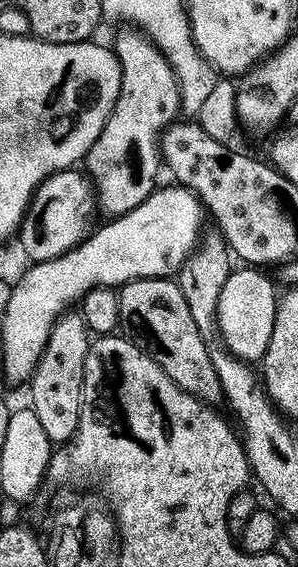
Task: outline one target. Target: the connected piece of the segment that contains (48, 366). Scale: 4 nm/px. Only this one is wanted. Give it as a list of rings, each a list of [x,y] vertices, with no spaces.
[[[59,314],[58,320],[52,325],[48,341],[38,358],[38,364],[32,368],[30,374],[30,400],[28,406],[36,413],[44,433],[51,445],[66,445],[78,434],[78,422],[82,412],[82,386],[84,385],[84,357],[88,353],[92,342],[91,332],[86,329],[86,322],[81,314]]]

